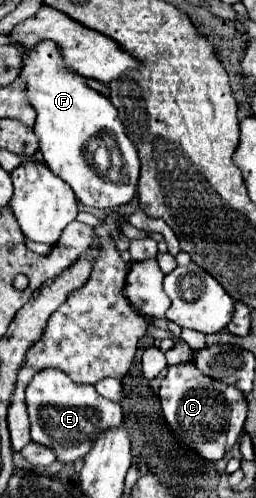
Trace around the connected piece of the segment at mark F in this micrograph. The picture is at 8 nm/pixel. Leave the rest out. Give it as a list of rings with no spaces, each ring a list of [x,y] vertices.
[[[41,42],[33,50],[25,50],[25,66],[21,70],[21,78],[27,82],[25,96],[37,110],[35,120],[35,134],[39,136],[39,150],[45,158],[45,164],[63,178],[71,190],[75,192],[75,198],[91,208],[99,210],[113,210],[127,202],[131,202],[137,196],[137,182],[139,182],[139,156],[135,144],[127,138],[125,126],[119,120],[119,114],[109,98],[101,96],[99,92],[87,88],[87,80],[83,76],[77,76],[69,72],[63,64],[63,58],[59,54],[59,48],[53,42]]]

